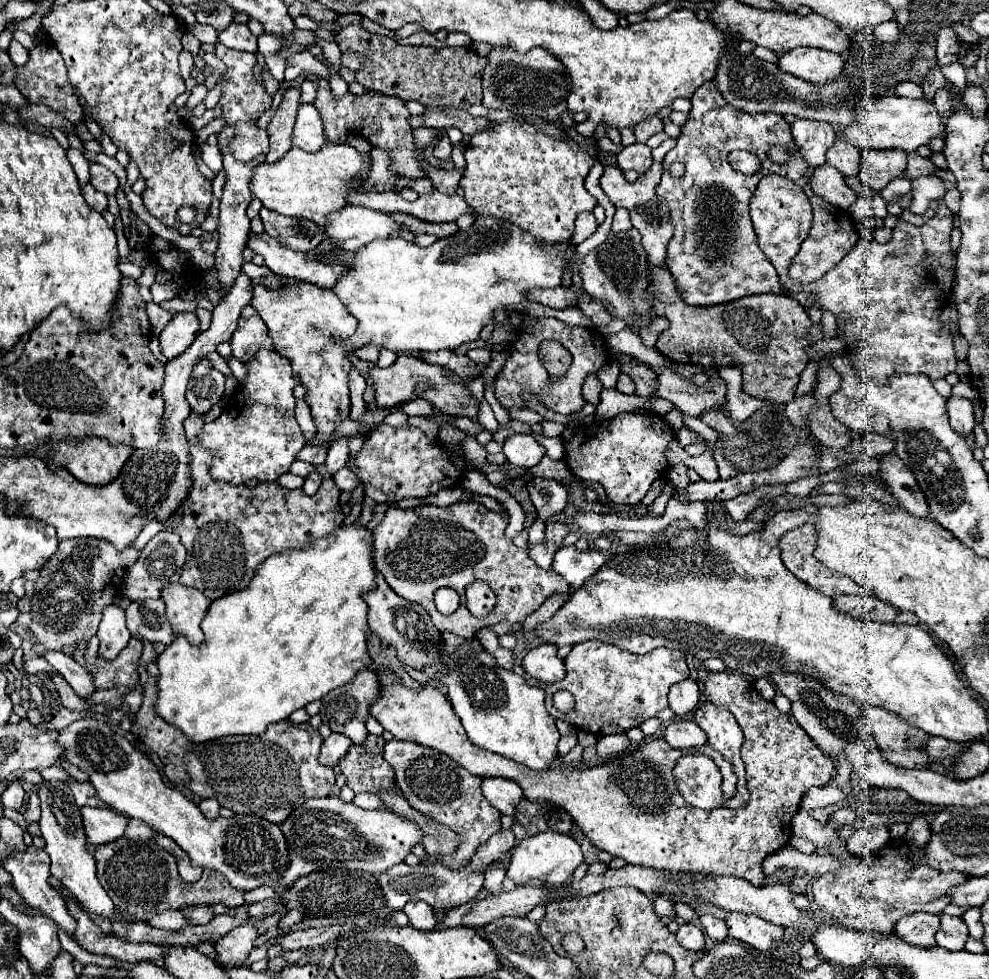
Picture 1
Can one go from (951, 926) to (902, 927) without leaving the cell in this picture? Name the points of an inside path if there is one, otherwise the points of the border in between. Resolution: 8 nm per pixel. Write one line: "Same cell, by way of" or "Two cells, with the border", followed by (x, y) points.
Two cells, with the border (937, 946), (935, 936), (936, 933), (939, 931), (939, 926), (941, 925), (940, 916)

